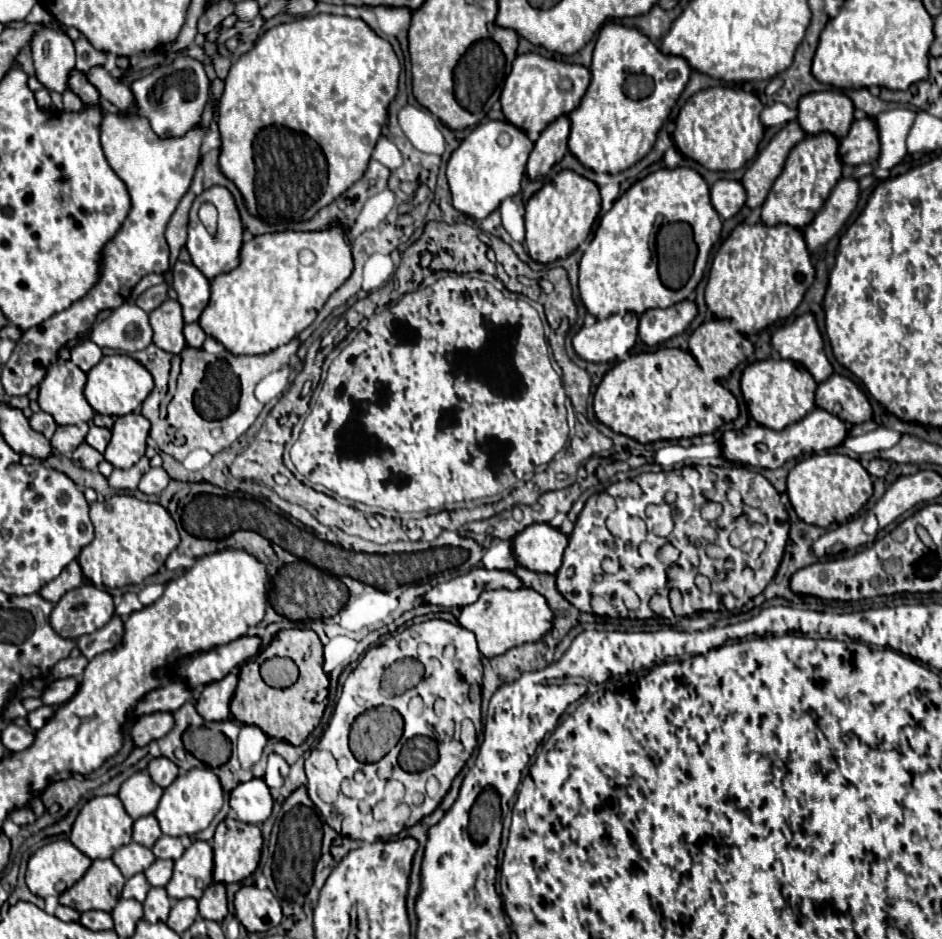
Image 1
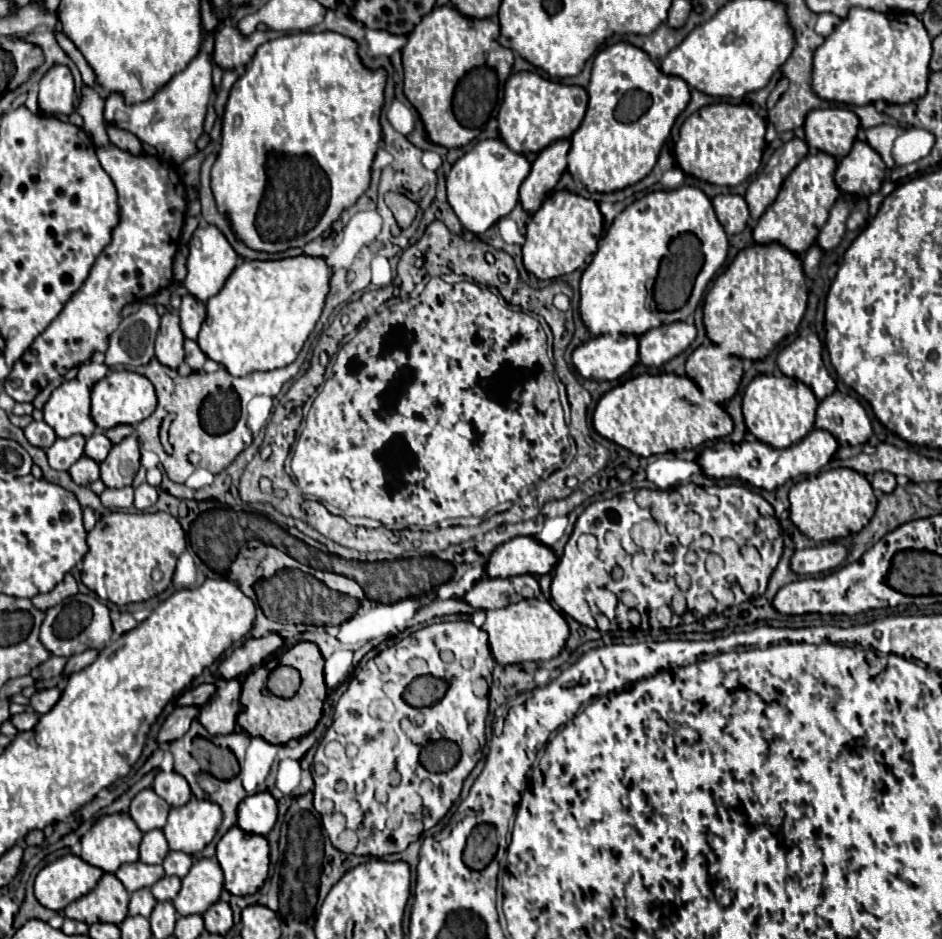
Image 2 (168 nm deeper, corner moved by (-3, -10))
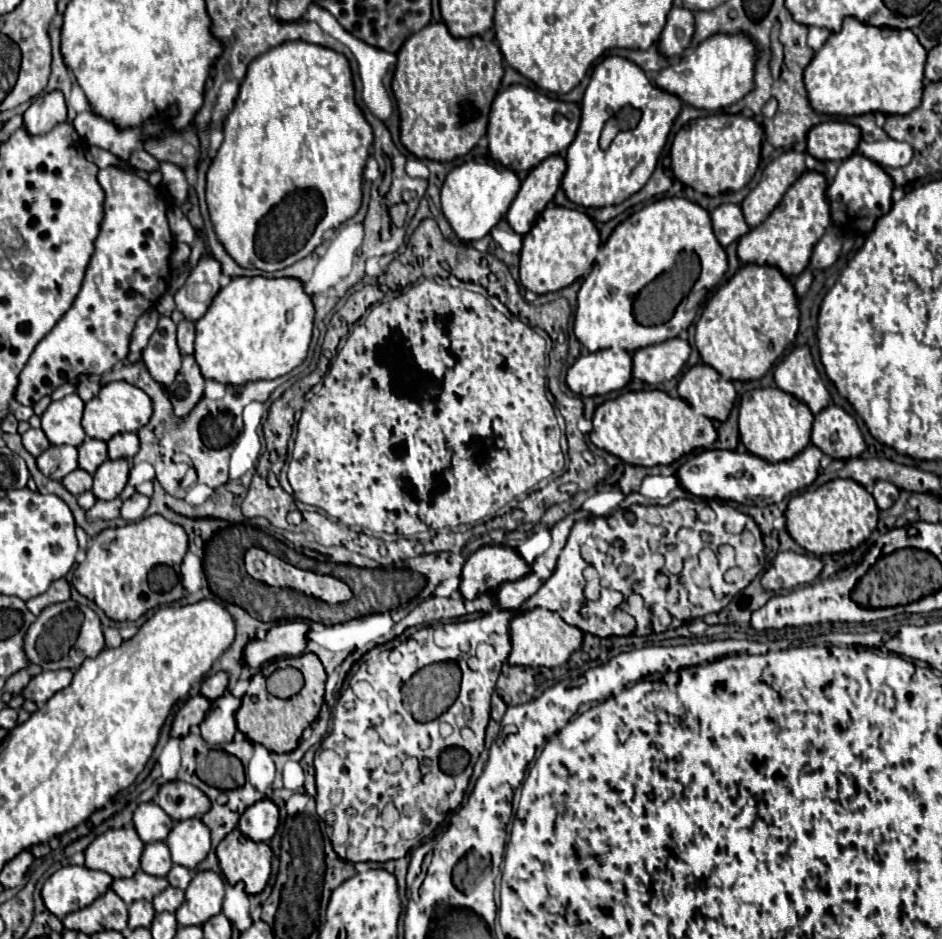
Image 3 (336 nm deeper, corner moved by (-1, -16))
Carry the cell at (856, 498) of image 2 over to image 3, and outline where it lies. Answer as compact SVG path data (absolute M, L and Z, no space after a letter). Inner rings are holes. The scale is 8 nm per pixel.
M836 478L816 490L804 490L790 498L786 510L788 534L810 554L824 556L836 552L848 552L860 546L878 524L878 506L872 494L854 480Z

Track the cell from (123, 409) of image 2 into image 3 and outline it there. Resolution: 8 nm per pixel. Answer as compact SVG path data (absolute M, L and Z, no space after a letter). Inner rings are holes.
M110 382L102 386L100 392L90 402L86 402L82 428L90 438L108 442L114 434L136 432L138 428L148 424L150 416L152 416L152 400L148 398L146 392L142 392L138 386L128 382Z

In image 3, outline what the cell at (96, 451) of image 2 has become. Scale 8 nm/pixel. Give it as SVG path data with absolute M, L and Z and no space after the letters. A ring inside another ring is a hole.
M86 438L80 446L78 446L78 466L90 474L94 474L98 470L98 466L102 462L108 460L108 450L106 450L106 442L104 440L94 440L94 438Z

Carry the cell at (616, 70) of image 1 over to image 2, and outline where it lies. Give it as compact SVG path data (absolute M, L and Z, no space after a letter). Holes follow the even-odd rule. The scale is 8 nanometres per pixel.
M616 42L594 58L588 96L586 116L570 138L568 172L590 192L614 192L650 174L674 120L690 102L690 88L682 78L662 74L644 50ZM628 92L630 118L622 122L616 118L616 108L626 102Z

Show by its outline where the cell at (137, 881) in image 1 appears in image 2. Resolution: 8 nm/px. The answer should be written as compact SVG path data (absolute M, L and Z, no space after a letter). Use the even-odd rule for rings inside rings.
M148 888L136 890L136 894L132 894L132 898L130 898L130 916L148 918L152 914L154 906L156 906L156 898L152 896L152 892Z

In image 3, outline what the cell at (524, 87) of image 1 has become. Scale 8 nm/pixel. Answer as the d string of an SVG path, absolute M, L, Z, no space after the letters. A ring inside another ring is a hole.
M514 84L502 92L492 102L490 122L488 122L488 142L490 154L502 166L512 168L514 172L530 170L552 154L562 154L572 144L576 130L580 126L580 106L564 104L552 100L536 90Z

